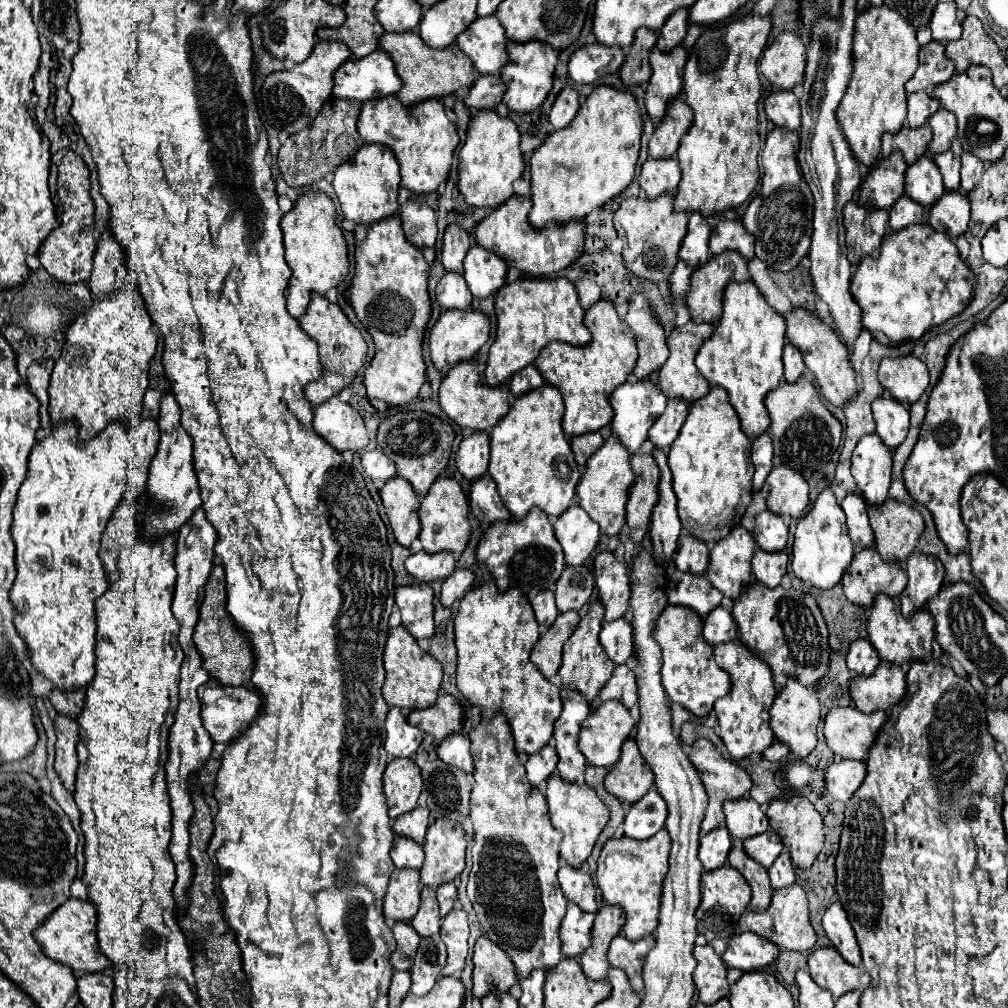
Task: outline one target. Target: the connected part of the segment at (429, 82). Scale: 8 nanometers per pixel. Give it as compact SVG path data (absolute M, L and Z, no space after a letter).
M403 31L403 33L383 33L379 41L379 49L383 49L395 63L397 75L403 83L403 87L397 93L401 103L415 105L419 103L419 99L443 97L443 95L455 93L459 87L469 87L469 83L475 81L471 59L455 43L445 49L433 49L425 45L419 33Z

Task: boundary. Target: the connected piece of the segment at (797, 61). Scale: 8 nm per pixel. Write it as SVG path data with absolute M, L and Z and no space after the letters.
M781 33L765 49L759 69L777 89L793 89L805 71L805 47L797 33Z

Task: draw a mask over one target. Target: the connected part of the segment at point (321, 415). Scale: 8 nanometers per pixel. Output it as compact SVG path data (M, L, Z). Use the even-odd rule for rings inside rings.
M331 397L313 409L315 431L337 451L363 451L369 443L363 417L355 407Z

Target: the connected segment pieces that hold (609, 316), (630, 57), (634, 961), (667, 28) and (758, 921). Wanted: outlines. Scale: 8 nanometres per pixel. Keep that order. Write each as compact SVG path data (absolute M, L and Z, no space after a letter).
M599 299L597 303L593 303L585 311L585 327L593 335L589 345L575 347L562 342L551 342L543 347L543 351L535 359L535 367L539 369L543 379L557 387L563 395L565 417L562 419L562 428L567 435L571 435L571 449L579 465L585 465L587 459L603 445L601 433L591 431L599 431L611 421L611 407L607 405L607 399L621 383L627 381L637 363L635 337L631 335L627 323L619 319L611 301Z
M637 29L635 41L629 47L625 55L625 63L619 71L619 77L625 85L641 85L647 83L651 77L651 67L649 67L649 53L655 47L657 31L651 29Z
M617 935L609 947L609 961L613 967L619 967L627 973L631 987L641 993L645 989L643 985L643 965L647 953L655 947L655 937L647 935L639 941L629 941L623 935Z
M679 9L665 21L665 25L659 31L659 39L657 39L659 51L671 51L683 41L687 33L687 25L689 25L687 19L689 19L689 13L685 13L685 9Z
M799 885L773 891L769 909L765 913L747 911L739 919L739 929L757 933L757 935L769 939L771 943L775 943L781 949L791 949L791 951L799 951L799 953L805 953L805 951L813 949L813 945L817 941L817 933L815 933L815 929L809 921L809 899L807 899L805 889L799 887Z

